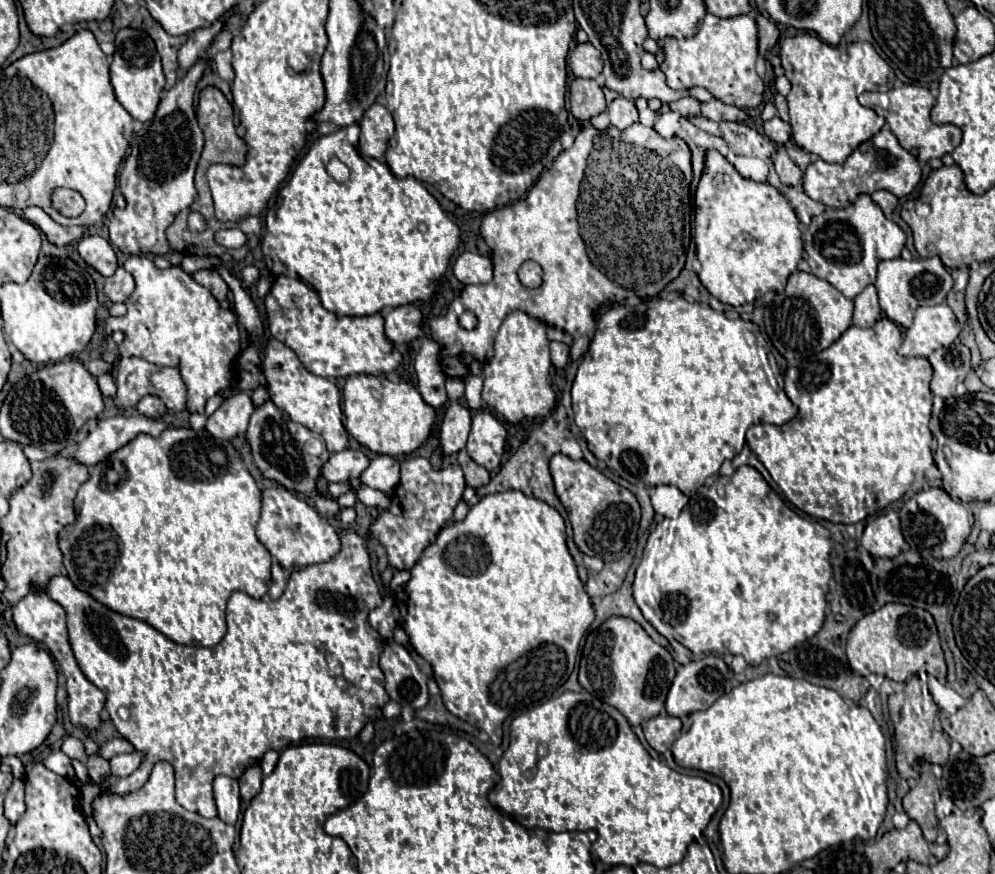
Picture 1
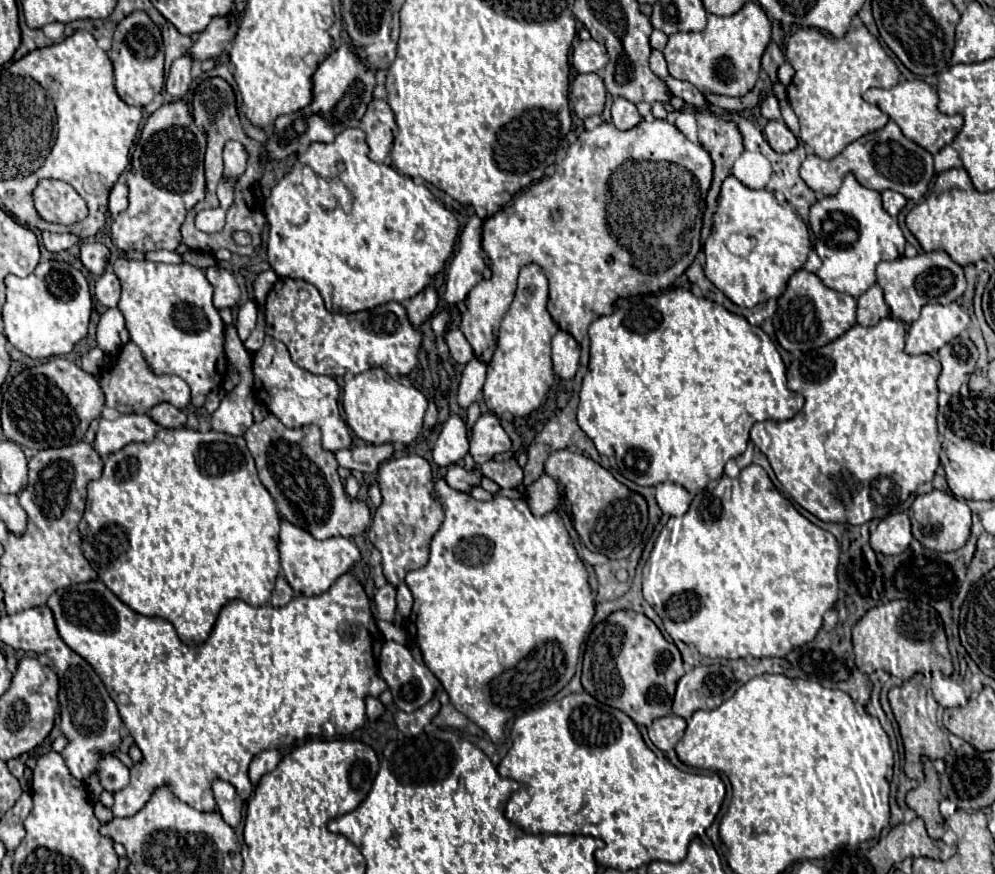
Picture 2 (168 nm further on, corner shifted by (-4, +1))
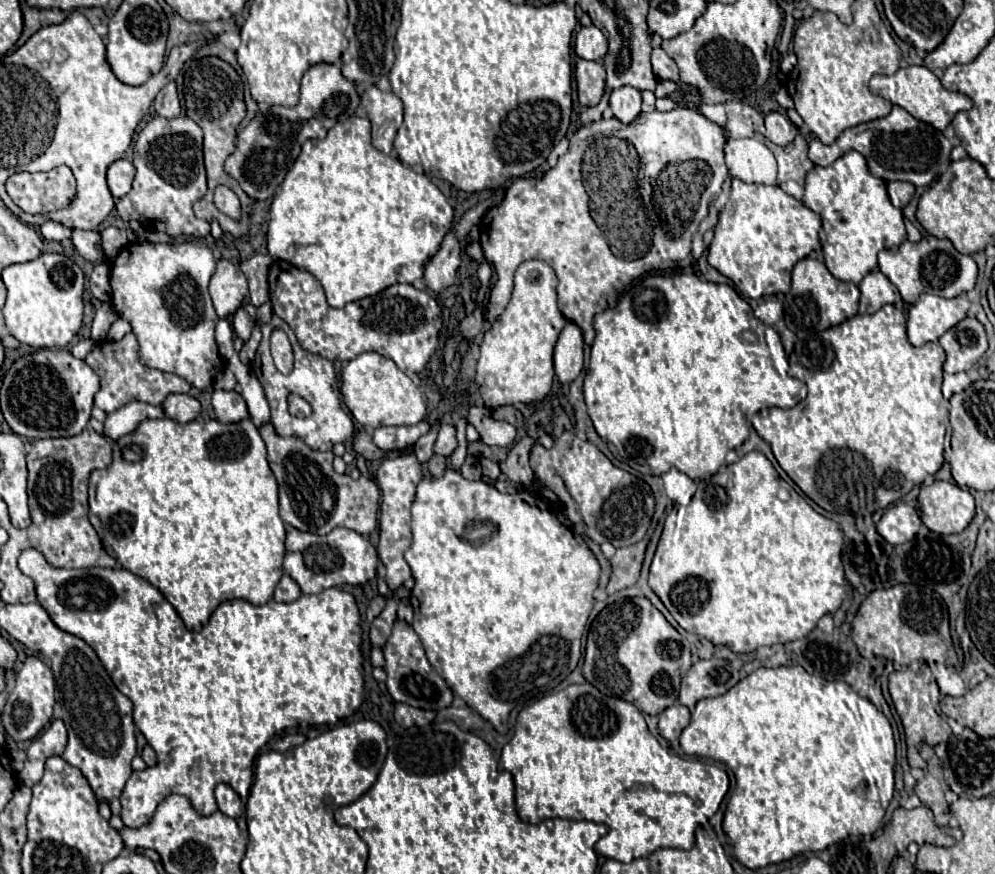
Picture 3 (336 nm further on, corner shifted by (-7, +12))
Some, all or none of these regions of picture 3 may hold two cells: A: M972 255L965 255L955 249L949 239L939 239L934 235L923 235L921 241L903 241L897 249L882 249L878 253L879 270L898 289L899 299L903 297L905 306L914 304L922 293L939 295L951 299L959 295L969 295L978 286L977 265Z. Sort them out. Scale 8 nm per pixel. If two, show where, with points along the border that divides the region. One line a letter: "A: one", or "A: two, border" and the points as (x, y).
A: one

